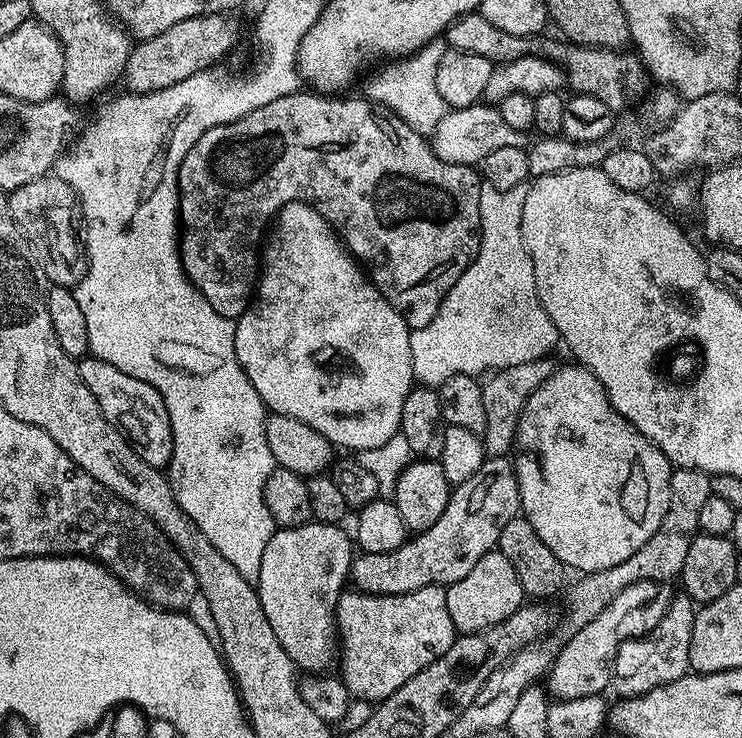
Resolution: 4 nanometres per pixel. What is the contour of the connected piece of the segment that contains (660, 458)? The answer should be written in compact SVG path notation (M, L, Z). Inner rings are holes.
M571 363L565 368L557 367L555 372L550 374L530 394L524 409L521 410L515 436L515 443L519 446L521 444L525 448L525 452L524 456L515 457L514 463L518 478L518 490L520 491L521 513L528 519L530 526L534 526L538 538L542 538L542 542L546 542L546 546L550 546L550 550L554 550L554 554L560 559L565 569L577 568L577 573L583 574L598 570L610 570L610 566L618 566L618 562L626 562L626 558L630 558L630 554L642 550L642 546L646 546L646 542L650 542L654 530L658 530L658 526L662 522L662 518L666 518L666 510L670 506L670 478L674 466L633 424L626 422L622 418L622 414L618 414L614 410L614 406L609 402L608 396L604 392L604 387L600 385L598 378L594 378L592 371L579 363Z

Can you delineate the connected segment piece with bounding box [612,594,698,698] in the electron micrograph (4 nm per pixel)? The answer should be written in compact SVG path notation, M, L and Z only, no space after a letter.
M673 595L662 622L658 622L654 630L650 630L645 636L627 640L614 658L612 667L612 684L614 692L616 688L617 697L641 696L666 682L682 678L689 671L690 634L694 634L694 618L697 611L697 605L693 604L689 596Z

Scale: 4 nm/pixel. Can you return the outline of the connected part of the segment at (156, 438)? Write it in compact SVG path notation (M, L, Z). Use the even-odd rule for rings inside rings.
M94 355L83 357L79 366L86 390L94 394L105 418L111 420L128 439L134 454L138 454L142 462L150 462L150 466L163 469L172 458L172 430L170 414L164 408L162 394L150 386L150 382L142 382L142 378L130 378L130 374L122 374L118 366L110 366L110 362Z

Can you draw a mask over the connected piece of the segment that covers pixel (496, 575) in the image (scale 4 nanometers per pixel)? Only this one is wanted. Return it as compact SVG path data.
M499 550L482 554L466 578L458 578L458 582L446 588L446 610L450 610L450 622L454 622L460 634L498 626L498 622L506 622L506 618L510 618L510 614L514 614L514 610L518 610L524 603L526 597L522 582L518 582L518 573L506 559L506 554Z

